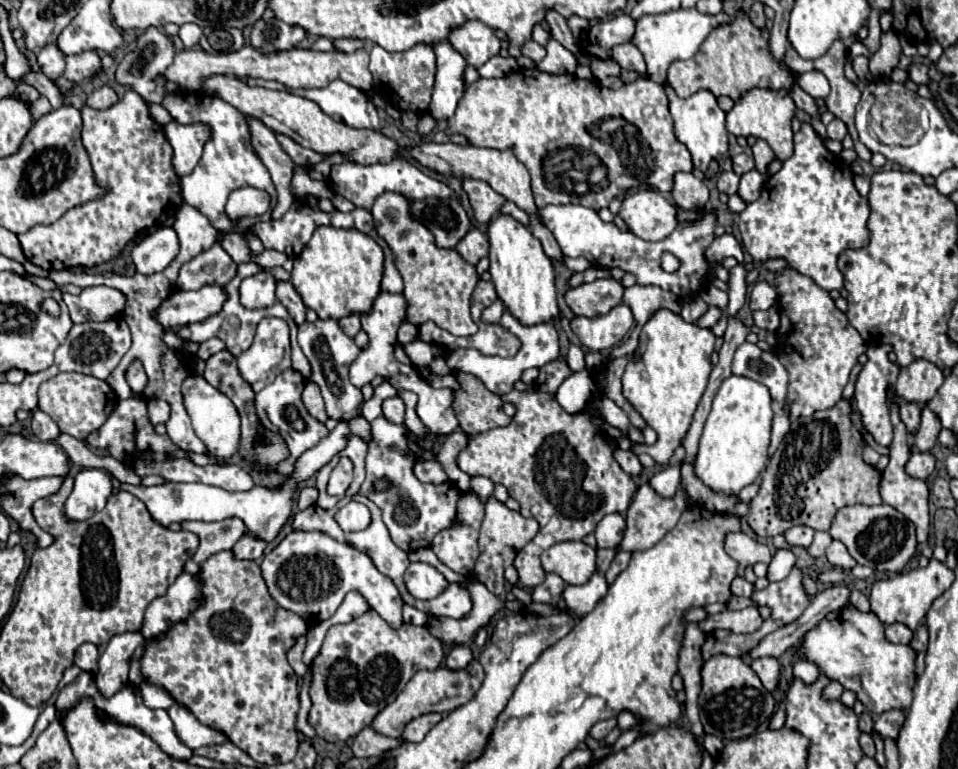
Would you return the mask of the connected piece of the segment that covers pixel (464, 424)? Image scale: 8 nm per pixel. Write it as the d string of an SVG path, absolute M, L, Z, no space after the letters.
M454 373L454 377L460 389L454 391L452 409L464 433L478 435L510 423L510 417L502 411L502 399L496 393L488 393L488 389L484 389L476 377L468 377L468 373Z

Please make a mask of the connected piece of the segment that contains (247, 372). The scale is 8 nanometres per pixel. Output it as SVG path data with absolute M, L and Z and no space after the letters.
M276 317L262 319L252 347L238 355L238 369L256 393L268 385L272 369L280 365L288 349L288 325Z

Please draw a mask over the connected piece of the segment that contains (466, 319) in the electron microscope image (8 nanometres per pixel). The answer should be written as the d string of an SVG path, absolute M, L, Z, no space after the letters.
M384 193L376 199L372 207L378 235L392 249L396 269L404 279L404 299L406 299L406 321L420 327L424 321L434 321L438 327L450 331L452 335L474 335L478 331L470 317L470 297L478 283L478 273L468 265L456 249L440 249L434 245L432 233L416 223L408 215L408 199L398 193Z

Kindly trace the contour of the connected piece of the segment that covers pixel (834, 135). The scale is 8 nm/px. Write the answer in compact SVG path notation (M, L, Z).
M834 119L828 127L826 127L826 135L828 139L836 139L836 141L842 141L846 137L846 125L840 121L840 119Z

